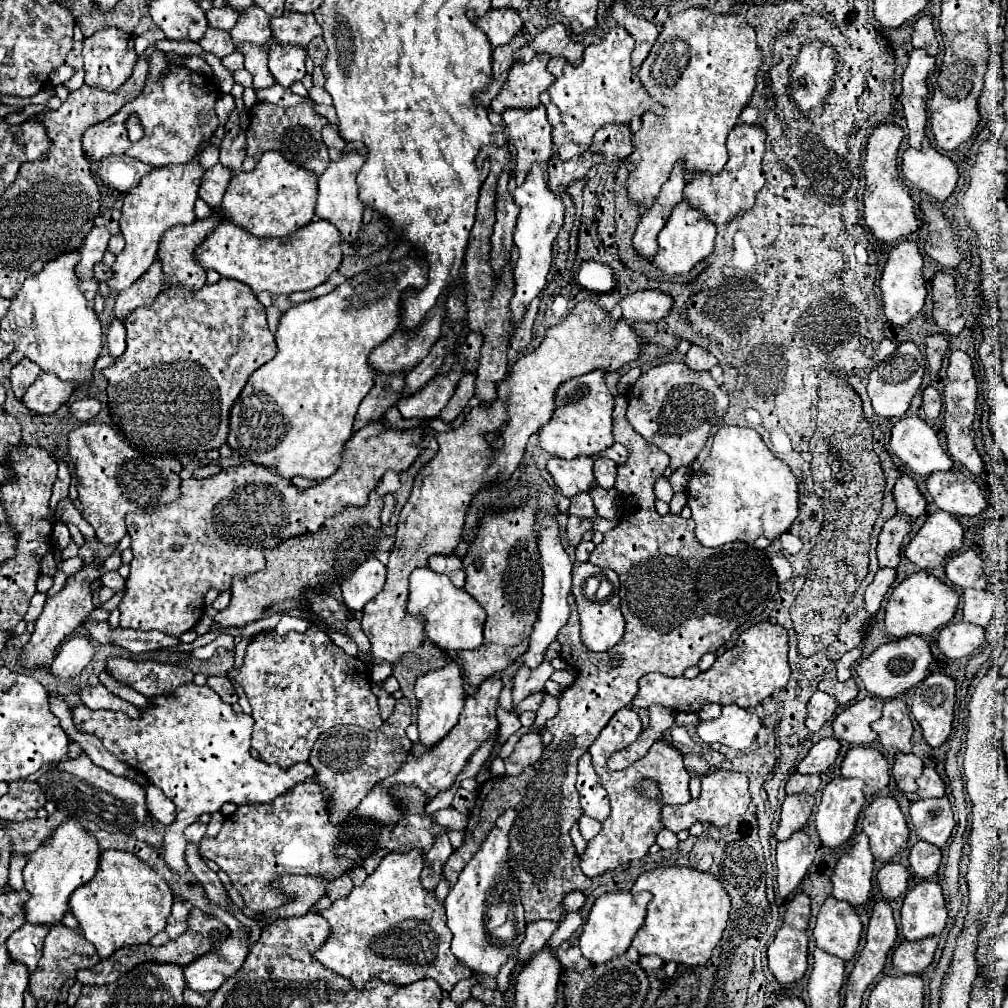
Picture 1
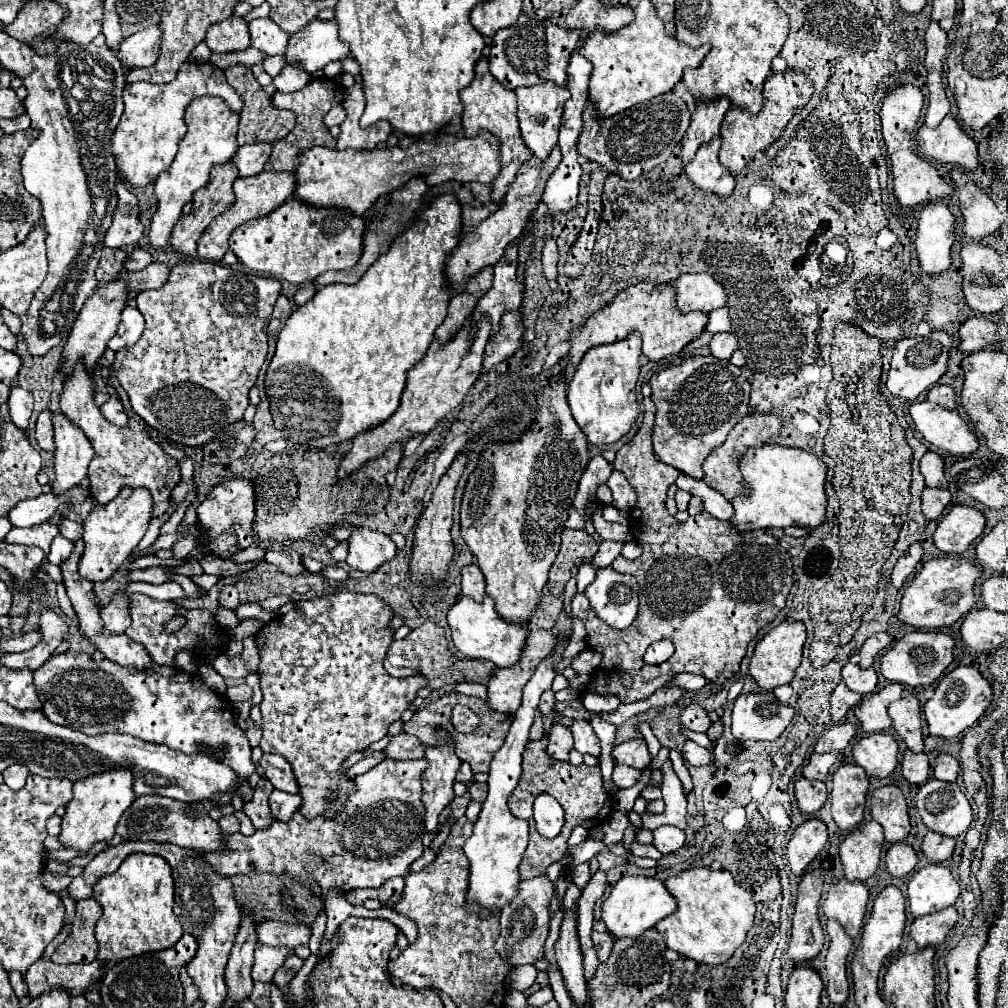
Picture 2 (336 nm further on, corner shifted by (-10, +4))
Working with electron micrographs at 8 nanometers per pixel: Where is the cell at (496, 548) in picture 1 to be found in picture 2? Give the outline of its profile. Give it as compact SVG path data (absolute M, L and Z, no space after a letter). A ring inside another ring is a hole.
M558 378L550 382L550 386L538 394L538 412L536 412L536 422L532 424L532 428L526 430L518 442L490 444L482 452L476 470L468 478L464 498L462 498L462 510L460 510L460 532L468 548L476 556L478 566L486 578L486 594L494 598L496 612L506 622L528 624L538 608L542 590L548 582L548 570L554 564L560 550L560 532L564 528L564 522L568 520L568 510L572 506L572 500L578 488L578 478L582 474L584 464L588 464L590 460L590 456L584 458L586 450L588 450L586 436L574 422L568 408L566 380ZM562 450L580 452L582 456L576 460L582 466L572 468L572 454L560 454Z

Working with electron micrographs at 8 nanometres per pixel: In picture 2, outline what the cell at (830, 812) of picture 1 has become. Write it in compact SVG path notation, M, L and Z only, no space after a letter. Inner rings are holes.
M844 764L832 776L832 818L840 830L856 828L864 820L868 776L858 764Z

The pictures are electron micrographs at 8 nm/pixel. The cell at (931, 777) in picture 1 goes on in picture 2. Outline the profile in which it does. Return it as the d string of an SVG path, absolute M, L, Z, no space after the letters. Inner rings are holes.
M940 754L934 762L934 778L938 778L938 780L956 782L958 770L960 770L960 766L958 766L956 758L952 758L950 754Z

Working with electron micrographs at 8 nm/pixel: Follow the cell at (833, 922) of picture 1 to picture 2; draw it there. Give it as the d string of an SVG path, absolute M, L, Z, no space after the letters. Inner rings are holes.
M840 880L828 892L822 904L824 916L838 920L850 938L858 938L868 902L868 888L864 882Z

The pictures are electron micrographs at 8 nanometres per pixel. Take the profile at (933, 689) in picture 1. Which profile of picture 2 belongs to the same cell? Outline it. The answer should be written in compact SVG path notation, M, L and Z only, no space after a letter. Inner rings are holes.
M956 666L952 672L948 672L940 680L934 696L924 704L924 716L928 720L928 730L932 736L942 736L942 738L958 736L984 714L990 702L992 702L992 688L988 680L984 680L976 668Z

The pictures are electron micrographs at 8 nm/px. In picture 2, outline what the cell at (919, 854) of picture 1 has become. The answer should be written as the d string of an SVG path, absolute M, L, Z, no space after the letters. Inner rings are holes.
M928 832L924 836L922 852L930 862L934 862L934 864L944 862L946 858L950 858L952 850L954 850L954 838L948 838L948 836L942 836L936 832Z

